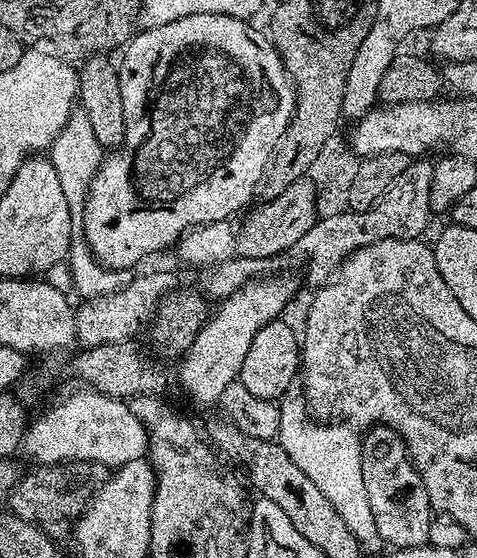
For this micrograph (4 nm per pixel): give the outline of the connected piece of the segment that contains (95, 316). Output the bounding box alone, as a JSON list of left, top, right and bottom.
[76,271,170,348]

